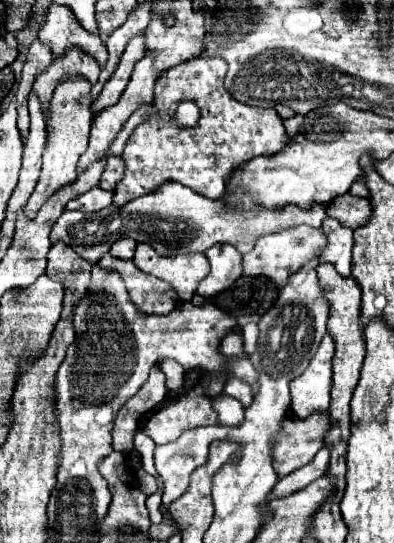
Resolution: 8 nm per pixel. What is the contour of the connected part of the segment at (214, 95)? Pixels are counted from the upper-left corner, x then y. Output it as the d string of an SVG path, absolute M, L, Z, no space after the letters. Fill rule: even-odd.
M196 57L196 59L192 59L192 63L188 61L188 63L180 63L172 69L168 69L156 81L154 103L158 107L158 115L152 117L148 123L138 125L138 129L130 135L130 139L126 143L126 149L124 149L126 169L124 169L124 177L116 183L114 205L122 207L136 197L148 195L148 193L156 191L158 187L162 187L162 183L166 183L166 181L178 181L178 183L190 187L192 191L196 191L198 195L204 195L208 199L220 199L226 193L226 185L228 185L230 175L240 165L244 165L250 159L260 157L260 155L270 157L274 153L280 153L288 145L290 137L286 137L284 123L273 107L260 108L242 105L226 91L223 84L228 65L221 59L218 57ZM182 99L192 99L200 107L200 121L192 129L182 129L182 127L172 123L172 115Z

